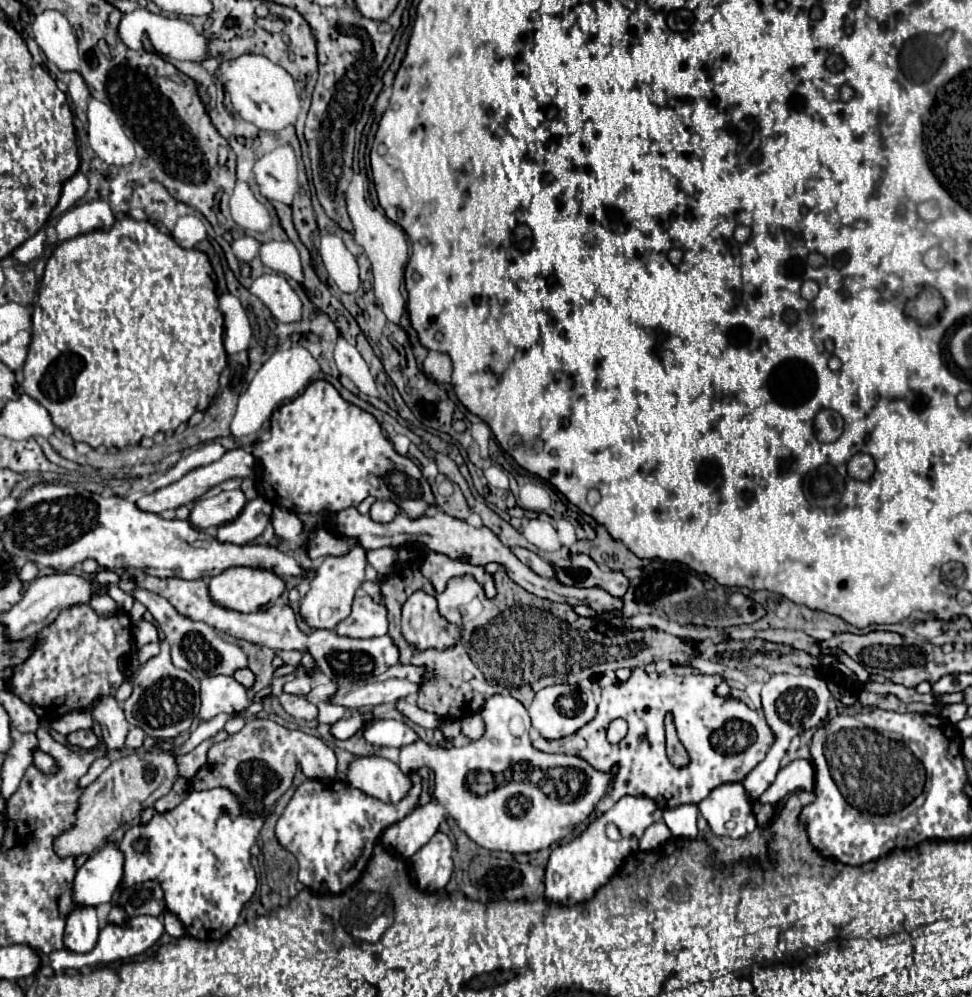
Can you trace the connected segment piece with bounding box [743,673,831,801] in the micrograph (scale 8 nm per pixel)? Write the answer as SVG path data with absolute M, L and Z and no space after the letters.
M803 673L803 675L773 675L763 691L761 691L761 699L763 699L763 711L765 711L765 719L767 725L771 727L775 741L767 753L767 757L743 779L743 785L749 793L749 797L753 801L757 801L765 789L775 781L777 771L781 769L781 759L787 753L787 747L791 743L791 739L795 735L799 735L799 725L801 725L801 733L805 729L811 727L819 727L823 723L823 719L827 717L827 703L829 703L831 691L827 689L827 683L823 679L819 679L815 673Z

